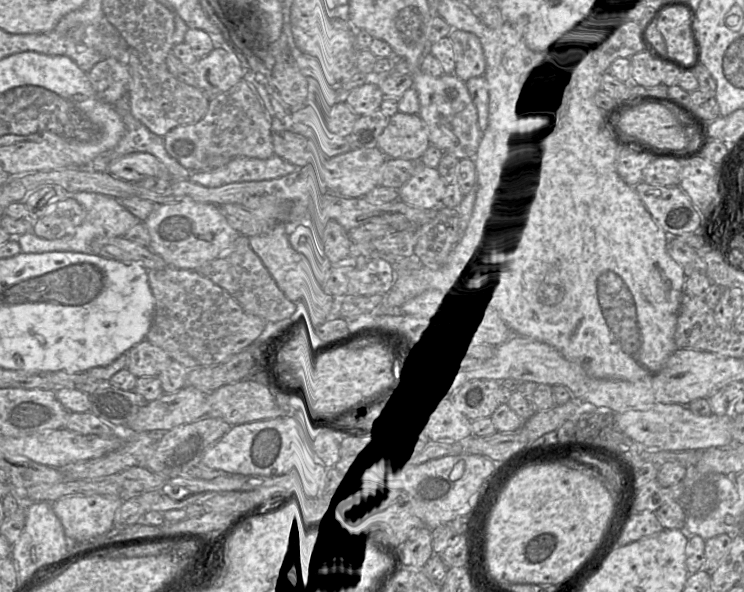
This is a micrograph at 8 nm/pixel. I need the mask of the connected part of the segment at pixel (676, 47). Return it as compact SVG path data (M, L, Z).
M671 7L661 12L656 28L666 43L664 53L683 63L699 61L700 47L693 32L695 19L693 11L684 7Z

